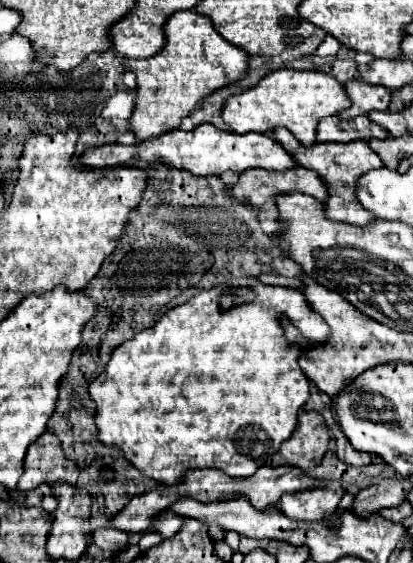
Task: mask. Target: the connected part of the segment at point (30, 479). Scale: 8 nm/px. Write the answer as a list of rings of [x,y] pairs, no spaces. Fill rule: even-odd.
[[[45,431],[35,443],[29,445],[25,465],[39,465],[39,475],[37,475],[37,469],[25,471],[25,475],[19,483],[21,491],[33,489],[41,483],[53,485],[59,479],[65,479],[67,483],[75,485],[75,481],[79,477],[79,467],[75,465],[75,461],[65,459],[63,447],[51,431]]]

